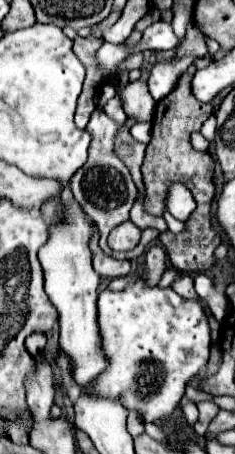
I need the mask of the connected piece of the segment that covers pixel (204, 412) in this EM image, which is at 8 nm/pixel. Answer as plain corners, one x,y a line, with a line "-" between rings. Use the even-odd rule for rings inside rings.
199,402
197,408
199,408
199,420
197,420
197,424
195,424
193,428
195,428
195,432
197,432
199,436
203,436
203,434
207,432
207,428
209,428
211,420
217,416
219,406
213,404
213,402

